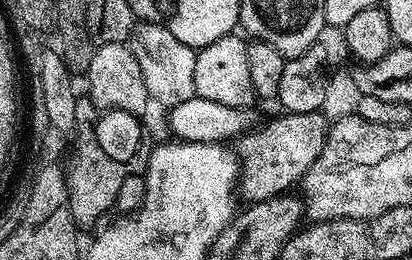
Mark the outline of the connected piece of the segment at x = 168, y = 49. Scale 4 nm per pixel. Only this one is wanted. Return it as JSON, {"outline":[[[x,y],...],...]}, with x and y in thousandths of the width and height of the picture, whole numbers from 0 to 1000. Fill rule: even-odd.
{"outline":[[[345,77],[330,81],[320,108],[313,173],[323,215],[333,215],[342,292],[352,292],[352,338],[369,396],[388,392],[398,415],[413,415],[473,373],[468,246],[478,204],[476,181],[439,169],[439,154],[430,154],[430,138],[410,123],[410,108]]]}

